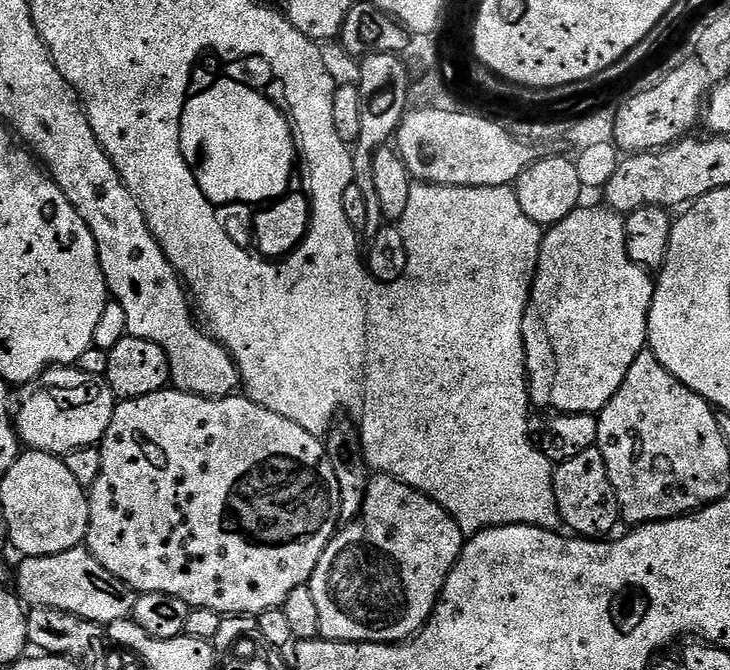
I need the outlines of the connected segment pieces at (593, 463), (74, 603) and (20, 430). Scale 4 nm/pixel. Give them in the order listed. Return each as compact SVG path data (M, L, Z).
M587 448L582 454L574 454L574 458L559 461L552 474L552 485L560 519L569 533L581 538L608 538L615 533L612 531L616 524L621 523L620 507L599 448Z
M81 546L71 548L62 554L50 554L49 556L26 556L19 561L21 564L14 568L14 591L25 605L32 608L53 608L68 612L78 618L86 618L95 624L105 626L118 622L119 620L129 619L136 605L137 592L106 570L98 558L89 552L87 547Z
M75 366L47 368L36 377L30 391L14 412L16 435L21 445L61 458L79 448L99 445L118 403L105 377L86 374Z

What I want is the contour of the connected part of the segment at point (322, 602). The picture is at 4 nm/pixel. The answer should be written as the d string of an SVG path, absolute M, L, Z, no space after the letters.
M373 475L368 481L368 488L365 490L365 498L359 516L345 523L333 536L324 553L318 558L316 569L310 581L314 602L318 606L320 636L326 640L345 640L348 644L395 644L415 636L432 617L432 612L436 609L437 602L440 601L446 578L455 566L465 543L464 531L458 526L458 522L454 522L454 518L450 518L450 514L446 510L442 510L442 506L438 506L438 502L434 502L428 496L423 496L418 490L406 486L402 481L395 480L392 476Z

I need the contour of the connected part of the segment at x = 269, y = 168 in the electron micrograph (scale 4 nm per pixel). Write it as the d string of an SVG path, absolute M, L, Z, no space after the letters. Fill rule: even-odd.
M216 84L212 92L204 92L199 96L193 91L184 103L180 119L180 136L184 139L184 152L188 152L188 160L197 168L199 183L206 196L212 200L261 200L279 201L284 188L284 180L288 180L288 160L291 160L291 144L288 144L288 130L284 128L284 120L273 111L269 103L262 99L259 92L252 96L248 88L240 88L240 84Z

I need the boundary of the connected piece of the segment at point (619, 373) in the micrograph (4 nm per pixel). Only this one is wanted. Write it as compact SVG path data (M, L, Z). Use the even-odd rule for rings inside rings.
M581 206L575 208L562 222L551 225L544 232L544 241L540 247L540 257L536 267L536 277L532 283L532 293L526 306L526 318L522 318L522 338L524 339L524 349L526 350L526 370L528 371L528 394L533 405L536 404L540 410L551 410L552 412L590 412L599 414L614 398L618 386L626 378L626 370L634 363L634 358L638 358L640 352L645 351L648 343L648 315L650 306L654 298L654 276L651 271L642 266L638 266L630 258L626 250L626 230L624 229L624 216L619 212L613 212L607 206L601 208L587 208Z

